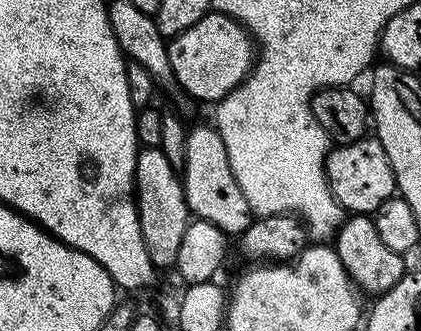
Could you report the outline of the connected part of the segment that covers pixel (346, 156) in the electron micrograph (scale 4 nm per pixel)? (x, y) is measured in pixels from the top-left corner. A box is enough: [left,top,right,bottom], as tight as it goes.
[325,136,397,216]

